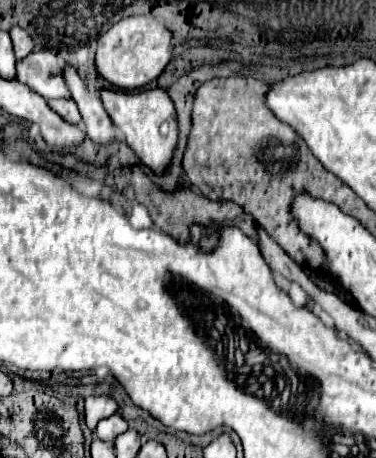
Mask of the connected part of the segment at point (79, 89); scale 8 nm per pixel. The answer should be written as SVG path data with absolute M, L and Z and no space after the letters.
M70 64L64 66L62 76L64 76L64 82L70 90L70 96L76 100L76 104L80 108L86 134L98 144L106 144L106 142L114 140L116 134L114 134L114 128L112 128L112 120L106 114L100 96L96 92L88 90L84 80L78 76L78 72Z

